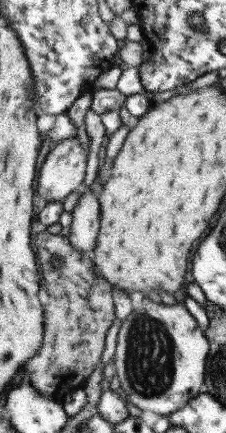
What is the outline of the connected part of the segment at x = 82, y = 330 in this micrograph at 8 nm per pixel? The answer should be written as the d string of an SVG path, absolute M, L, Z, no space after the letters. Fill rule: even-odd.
M43 231L35 235L35 246L39 265L43 271L45 291L48 295L47 303L43 305L43 335L42 343L35 356L31 356L29 361L22 367L24 376L31 382L33 388L37 388L39 394L61 400L64 394L73 390L83 388L87 377L93 367L99 363L104 349L104 340L115 314L113 314L113 302L111 300L111 287L92 273L91 255L82 254L81 251L74 249L68 239L62 236L51 235ZM51 257L62 258L60 269L54 269L50 265Z

